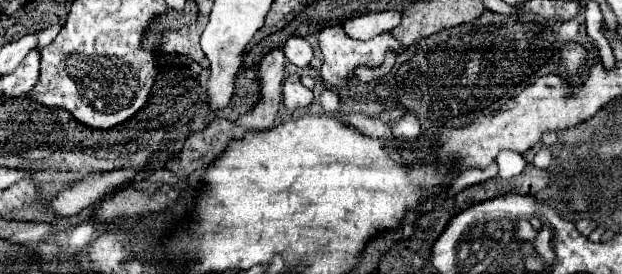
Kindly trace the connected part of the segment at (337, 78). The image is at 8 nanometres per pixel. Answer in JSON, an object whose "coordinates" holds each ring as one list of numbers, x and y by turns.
{"coordinates":[[340,25,336,27,326,27,320,31,320,51,322,51,322,57,324,57,324,63,322,63,322,79,328,83,328,85,334,85,334,87,342,87,342,85,350,85,350,79,352,79,352,71,360,65,366,65,366,67,378,67,382,65,384,61,384,55,388,51,394,51,394,53,402,53,404,47,390,35,390,32,382,32,368,41,358,41,358,39,350,39,344,29]]}

